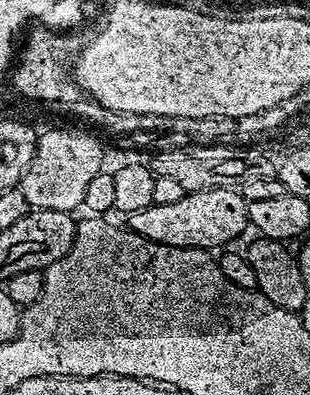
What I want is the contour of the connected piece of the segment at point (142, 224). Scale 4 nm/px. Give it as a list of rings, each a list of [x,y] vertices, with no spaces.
[[[235,188],[206,189],[204,192],[192,192],[180,197],[173,205],[156,205],[153,203],[148,209],[140,209],[128,216],[129,230],[135,231],[140,237],[148,241],[156,241],[160,245],[172,245],[173,247],[199,247],[201,251],[210,251],[225,248],[233,239],[241,237],[248,231],[250,218],[246,208],[247,200],[242,198],[241,190]]]

